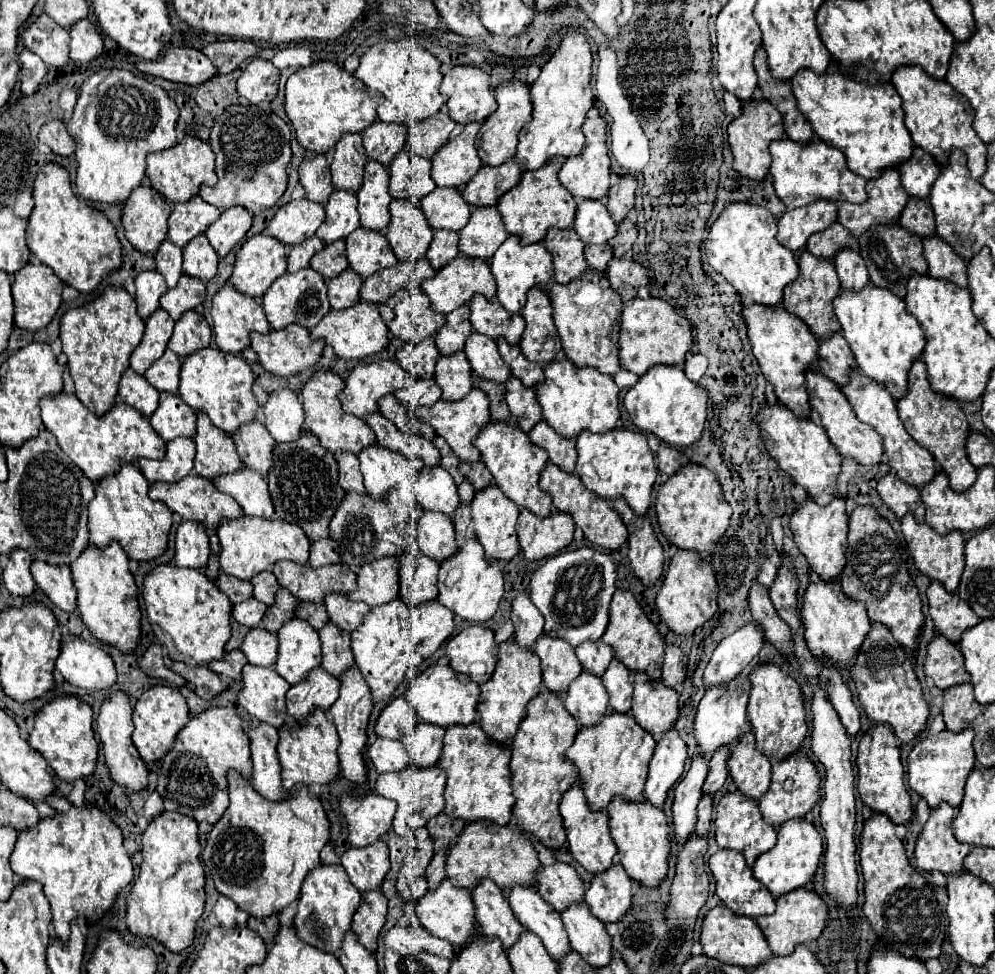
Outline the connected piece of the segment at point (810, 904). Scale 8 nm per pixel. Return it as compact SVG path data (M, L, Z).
M802 888L802 890L792 890L790 894L778 898L776 900L776 912L770 916L756 918L756 924L762 928L772 952L776 956L786 956L786 954L792 954L798 944L818 940L818 936L826 928L828 912L830 912L828 904L816 892Z

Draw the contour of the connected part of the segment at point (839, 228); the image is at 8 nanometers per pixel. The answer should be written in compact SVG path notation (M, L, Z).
M834 224L818 234L812 234L808 244L806 244L806 250L818 258L826 258L826 260L832 260L840 250L844 248L850 248L850 250L856 250L860 252L860 246L858 246L858 238L854 238L850 234L850 230L846 230L842 224Z

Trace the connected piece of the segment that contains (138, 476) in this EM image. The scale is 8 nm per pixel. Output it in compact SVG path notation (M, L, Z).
M122 462L122 470L104 478L96 486L96 496L88 506L88 530L90 540L96 548L106 548L112 542L118 542L126 556L136 562L150 562L162 556L168 548L168 532L172 528L172 512L162 502L148 498L150 484L142 472Z

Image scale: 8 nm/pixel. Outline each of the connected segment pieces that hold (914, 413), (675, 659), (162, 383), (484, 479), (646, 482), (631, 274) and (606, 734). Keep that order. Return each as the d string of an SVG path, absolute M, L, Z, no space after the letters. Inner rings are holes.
M916 360L910 370L908 394L898 400L898 414L908 434L912 434L912 438L936 458L938 466L942 468L942 472L946 472L950 486L956 492L964 492L976 482L976 470L966 458L966 438L970 436L970 430L964 412L956 400L932 392L926 374L926 364L922 360Z
M666 646L664 666L662 666L662 682L670 688L676 688L686 680L686 662L688 658L678 646Z
M166 350L160 360L156 360L144 374L144 378L158 390L158 392L170 392L178 394L178 382L180 382L180 358L172 352Z
M460 462L460 472L464 474L464 478L474 486L474 490L484 490L486 486L492 484L492 474L486 470L486 466L482 462L474 462L474 464L466 464Z
M616 428L606 434L584 432L576 438L576 450L578 450L576 476L590 492L594 492L602 500L624 498L638 516L644 516L648 512L652 486L658 476L658 470L644 434L624 428Z
M612 258L606 278L624 300L632 300L636 298L640 286L650 284L650 270L630 258Z
M606 714L600 724L582 728L566 752L570 762L578 768L580 788L586 796L590 810L606 810L608 804L620 796L624 800L644 800L644 784L648 776L648 764L654 754L656 742L646 730L642 730L628 714Z

